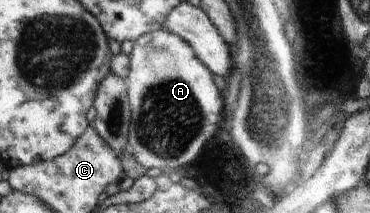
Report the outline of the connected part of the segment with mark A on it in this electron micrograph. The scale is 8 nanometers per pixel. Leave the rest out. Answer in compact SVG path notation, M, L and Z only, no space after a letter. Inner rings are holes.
M161 27L156 31L141 35L129 57L130 73L125 77L131 118L128 128L127 150L146 169L163 169L170 172L191 165L204 149L206 141L216 133L222 119L224 101L214 85L212 72L200 61L190 44L175 33Z

